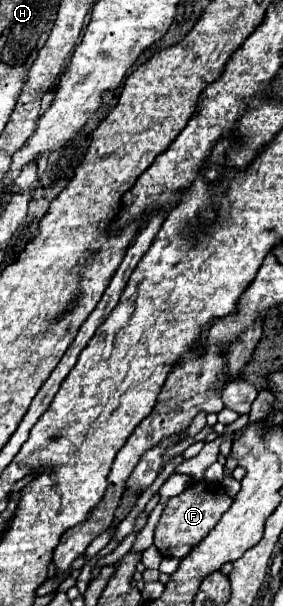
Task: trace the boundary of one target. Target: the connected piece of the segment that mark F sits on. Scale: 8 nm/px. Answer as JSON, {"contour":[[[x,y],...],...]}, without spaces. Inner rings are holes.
{"contour":[[[208,480],[192,482],[180,496],[170,498],[166,502],[166,508],[154,530],[154,546],[160,550],[162,556],[174,556],[174,558],[186,556],[188,550],[192,550],[196,542],[200,542],[218,524],[218,520],[230,508],[230,504],[232,498],[226,494],[220,482],[208,482]]]}

